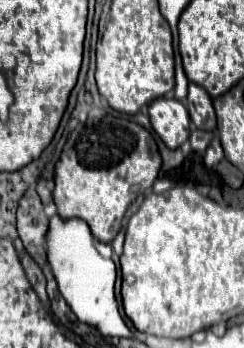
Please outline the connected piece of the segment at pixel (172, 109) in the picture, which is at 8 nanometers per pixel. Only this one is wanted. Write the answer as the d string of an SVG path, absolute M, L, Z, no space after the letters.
M157 98L149 104L149 118L153 130L167 144L179 148L189 138L189 112L175 98Z

